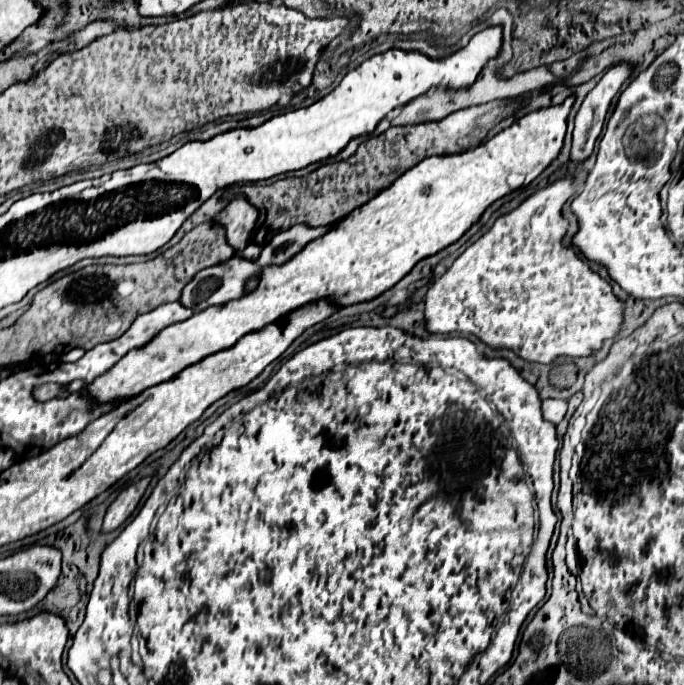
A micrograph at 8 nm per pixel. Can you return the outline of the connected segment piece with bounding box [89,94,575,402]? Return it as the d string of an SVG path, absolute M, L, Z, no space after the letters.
M575 94L563 104L539 108L517 118L491 140L453 156L429 156L407 170L387 190L347 214L335 230L309 242L283 266L263 270L259 286L239 300L195 312L191 318L167 326L147 348L125 354L107 374L99 376L89 392L95 400L127 400L145 388L177 376L189 364L231 348L247 332L277 322L295 308L329 298L339 306L371 300L395 286L419 260L457 242L483 212L499 198L529 186L561 152L567 118Z

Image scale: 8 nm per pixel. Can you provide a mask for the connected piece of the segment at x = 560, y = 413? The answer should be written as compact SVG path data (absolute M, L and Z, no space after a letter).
M547 398L543 400L543 416L545 420L559 424L565 418L567 412L567 400L555 400L555 398Z

